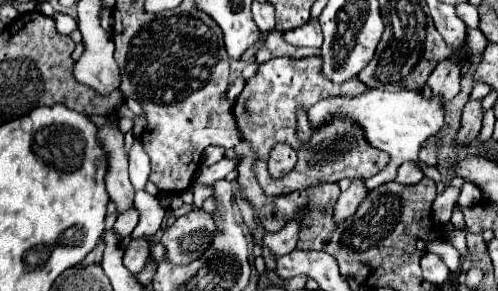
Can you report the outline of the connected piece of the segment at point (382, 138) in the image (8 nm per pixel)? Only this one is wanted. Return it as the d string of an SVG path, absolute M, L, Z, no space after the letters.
M367 89L365 93L359 93L355 97L345 97L345 95L327 97L315 103L313 107L309 107L307 119L311 123L311 129L319 129L321 125L327 125L335 119L351 119L353 123L357 123L357 127L361 127L361 131L365 131L365 141L369 141L369 145L385 151L391 157L387 167L375 177L365 180L365 187L369 189L377 187L379 183L393 181L397 167L405 161L415 161L419 149L429 141L429 137L437 135L445 125L443 105L439 97L425 99L421 93L407 91L407 89L395 91L395 93L381 91L381 89Z

